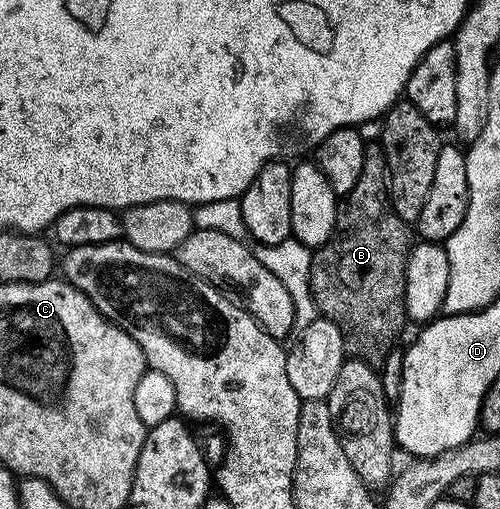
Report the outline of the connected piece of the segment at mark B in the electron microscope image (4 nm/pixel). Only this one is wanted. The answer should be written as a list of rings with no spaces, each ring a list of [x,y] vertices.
[[[377,142],[365,145],[363,174],[355,182],[355,190],[344,197],[337,214],[337,225],[331,238],[322,248],[313,252],[309,285],[317,311],[324,319],[339,326],[343,334],[346,353],[354,360],[363,360],[367,364],[380,365],[390,351],[395,348],[396,340],[407,325],[405,311],[405,275],[410,251],[415,243],[414,233],[389,201],[389,182],[385,174],[385,153]]]

